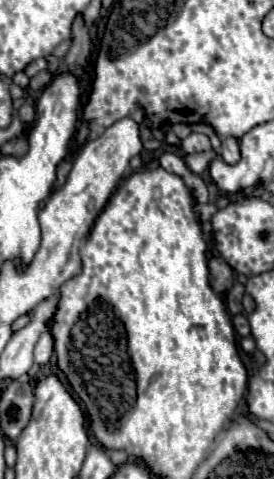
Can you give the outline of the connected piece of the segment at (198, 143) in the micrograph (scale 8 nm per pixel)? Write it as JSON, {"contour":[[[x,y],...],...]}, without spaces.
{"contour":[[[191,133],[181,141],[183,153],[199,153],[199,151],[211,151],[211,141],[205,133]]]}

